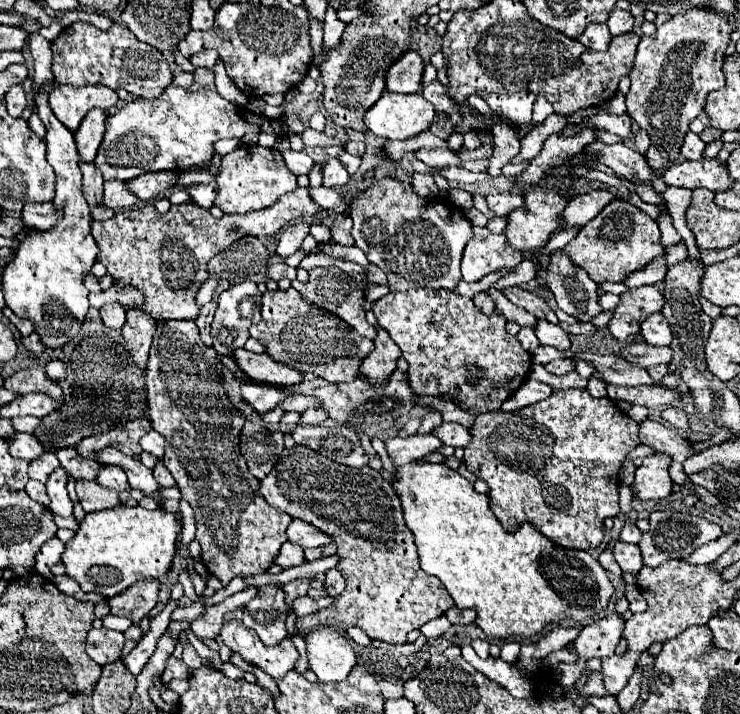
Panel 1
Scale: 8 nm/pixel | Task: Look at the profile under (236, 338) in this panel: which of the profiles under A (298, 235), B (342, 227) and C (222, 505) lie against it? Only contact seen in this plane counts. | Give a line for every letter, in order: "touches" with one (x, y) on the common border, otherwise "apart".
A: apart
B: apart
C: touches (215, 350)

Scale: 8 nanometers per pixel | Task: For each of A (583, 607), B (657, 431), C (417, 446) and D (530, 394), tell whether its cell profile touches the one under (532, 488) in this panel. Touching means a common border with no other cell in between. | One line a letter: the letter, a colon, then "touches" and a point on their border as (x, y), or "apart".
A: touches (534, 526)
B: touches (637, 434)
C: apart
D: touches (527, 405)

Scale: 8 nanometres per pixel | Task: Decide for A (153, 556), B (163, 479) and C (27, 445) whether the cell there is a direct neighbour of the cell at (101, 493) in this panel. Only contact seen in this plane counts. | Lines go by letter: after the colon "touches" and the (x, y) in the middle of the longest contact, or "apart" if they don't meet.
A: touches (103, 509)
B: apart
C: apart

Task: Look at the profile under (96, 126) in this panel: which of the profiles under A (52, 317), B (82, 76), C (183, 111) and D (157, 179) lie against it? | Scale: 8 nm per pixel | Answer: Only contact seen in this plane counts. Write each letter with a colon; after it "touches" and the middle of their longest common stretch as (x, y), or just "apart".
A: touches (75, 146)
B: apart
C: touches (102, 138)
D: apart

